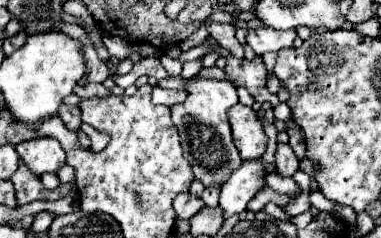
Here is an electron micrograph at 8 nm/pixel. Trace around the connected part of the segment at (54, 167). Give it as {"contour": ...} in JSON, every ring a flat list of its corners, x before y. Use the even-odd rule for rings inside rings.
{"contour":[[52,137,22,141,16,145,16,151,22,157,22,161,28,165,28,169,36,175,50,173,50,171,56,173,64,165,64,159,66,159,64,149]]}

